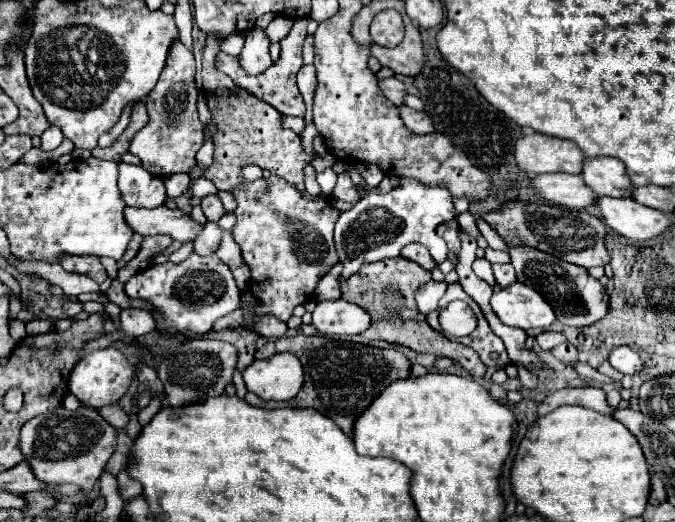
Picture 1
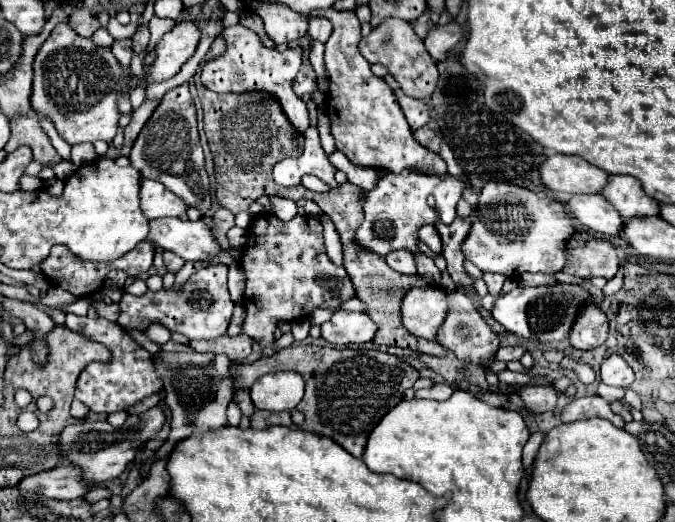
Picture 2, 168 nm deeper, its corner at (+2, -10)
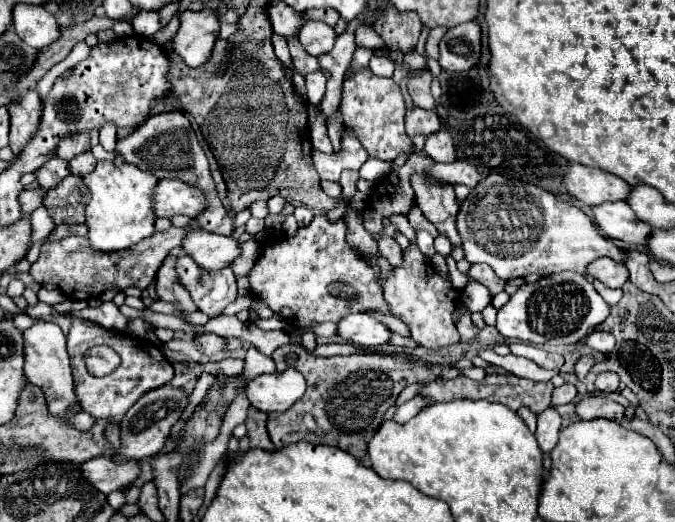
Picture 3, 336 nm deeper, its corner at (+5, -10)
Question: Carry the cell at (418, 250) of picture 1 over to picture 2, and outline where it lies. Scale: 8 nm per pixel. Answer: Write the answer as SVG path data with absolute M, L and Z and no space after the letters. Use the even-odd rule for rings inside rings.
M394 250L392 254L386 254L386 262L392 270L396 270L400 274L416 274L414 256L406 250Z

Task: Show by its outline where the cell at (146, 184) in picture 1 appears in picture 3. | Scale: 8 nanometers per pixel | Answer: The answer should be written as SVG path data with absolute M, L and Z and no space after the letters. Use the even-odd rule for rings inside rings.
M161 180L153 194L155 214L163 218L173 218L175 214L195 216L205 208L205 198L201 190L187 186L181 180Z

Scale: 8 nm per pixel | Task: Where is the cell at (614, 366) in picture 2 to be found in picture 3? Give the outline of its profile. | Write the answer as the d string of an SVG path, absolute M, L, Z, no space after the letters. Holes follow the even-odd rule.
M601 372L601 374L597 374L595 386L597 386L597 390L603 390L603 392L615 392L619 388L619 374Z

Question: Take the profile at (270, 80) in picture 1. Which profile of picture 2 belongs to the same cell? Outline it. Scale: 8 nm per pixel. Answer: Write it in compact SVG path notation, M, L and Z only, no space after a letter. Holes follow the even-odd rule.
M242 24L224 28L220 34L226 40L226 52L210 62L206 62L200 78L202 84L208 90L214 92L248 92L248 90L266 90L270 94L274 94L286 116L290 118L290 122L294 124L296 130L304 132L310 124L308 124L308 110L306 104L296 96L296 92L292 90L292 82L300 70L302 64L302 48L288 48L286 52L278 52L278 50L270 50L262 44L262 40L258 38L256 32L244 28Z

